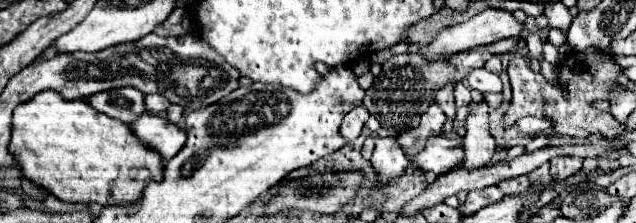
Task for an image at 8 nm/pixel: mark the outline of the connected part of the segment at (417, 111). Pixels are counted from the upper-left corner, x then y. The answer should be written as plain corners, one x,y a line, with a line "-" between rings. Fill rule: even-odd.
508,39
508,41
498,41
498,43
492,43
492,45
484,45
484,47
476,47
476,49
468,49
466,53
456,53
456,57
450,57
448,61
424,61
424,57
420,57
420,53
406,53
406,55
394,55
392,59
388,59
384,65
382,65
382,73
374,79
374,83
370,85
370,89
366,91
366,97
364,97
364,107
370,111
370,115
374,115
380,125
384,129
390,131
390,135
400,135
402,131
408,131
412,127
416,127
420,123
420,117
428,111
428,105
432,105
434,101
434,95
436,95
436,89
448,85
448,81
452,83
460,83
472,69
478,69
478,67
484,67
484,63
492,57
492,55
498,55
498,53
510,53
514,47
518,45
518,39

